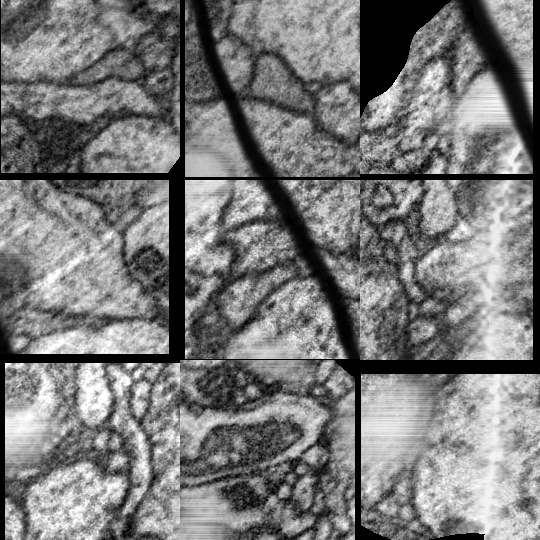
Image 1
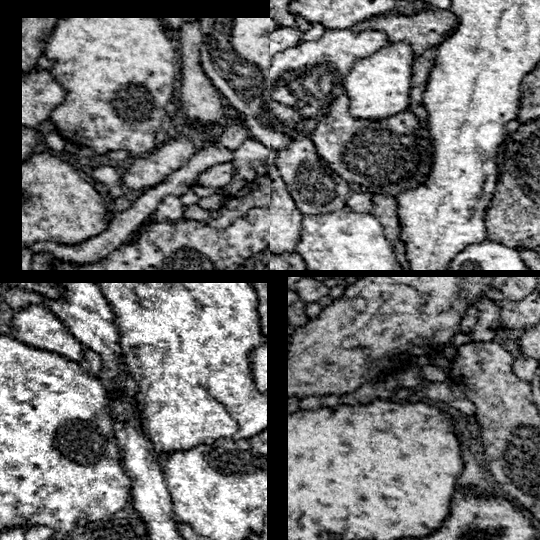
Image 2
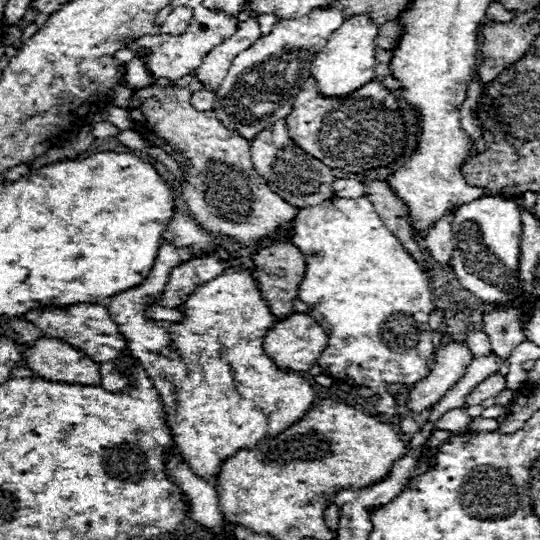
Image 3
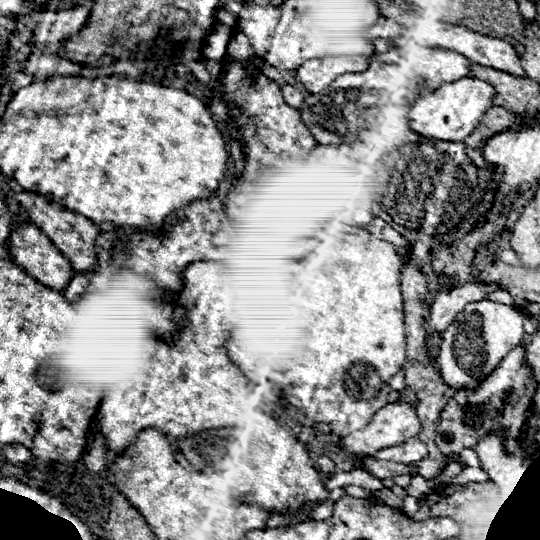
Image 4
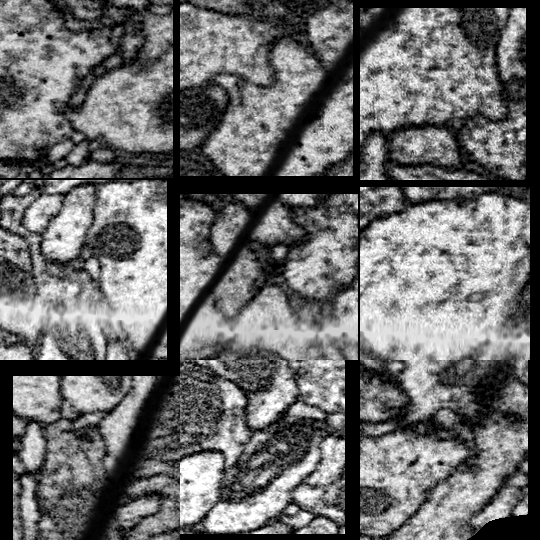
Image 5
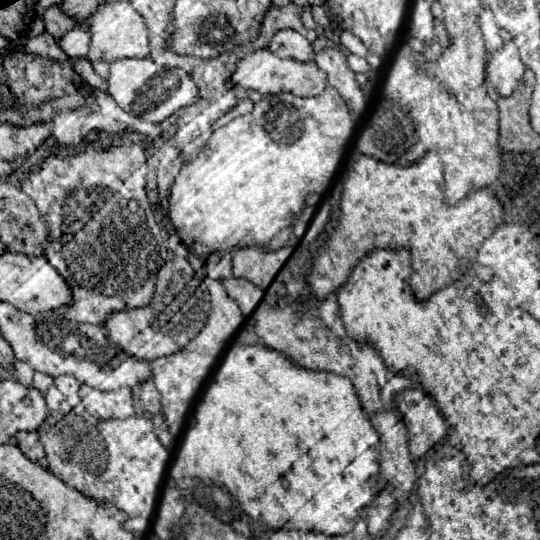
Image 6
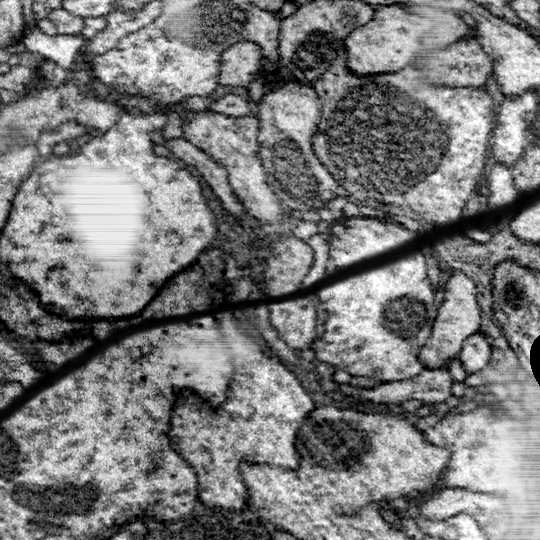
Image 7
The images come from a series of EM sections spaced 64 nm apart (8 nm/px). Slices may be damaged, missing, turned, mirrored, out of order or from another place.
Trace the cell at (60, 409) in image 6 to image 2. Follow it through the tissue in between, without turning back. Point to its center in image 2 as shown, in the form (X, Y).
(536, 309)

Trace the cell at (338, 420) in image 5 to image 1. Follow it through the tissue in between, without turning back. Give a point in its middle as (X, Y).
(462, 230)

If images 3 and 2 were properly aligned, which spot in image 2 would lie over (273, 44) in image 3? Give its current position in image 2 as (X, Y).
(320, 49)

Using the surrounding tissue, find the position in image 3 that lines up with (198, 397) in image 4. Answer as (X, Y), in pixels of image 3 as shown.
(266, 408)

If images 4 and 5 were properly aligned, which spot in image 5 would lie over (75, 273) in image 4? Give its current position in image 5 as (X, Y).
(384, 150)

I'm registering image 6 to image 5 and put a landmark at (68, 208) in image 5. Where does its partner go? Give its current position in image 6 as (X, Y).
(304, 71)

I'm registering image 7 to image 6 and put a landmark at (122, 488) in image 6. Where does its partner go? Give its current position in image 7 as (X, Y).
(152, 38)

